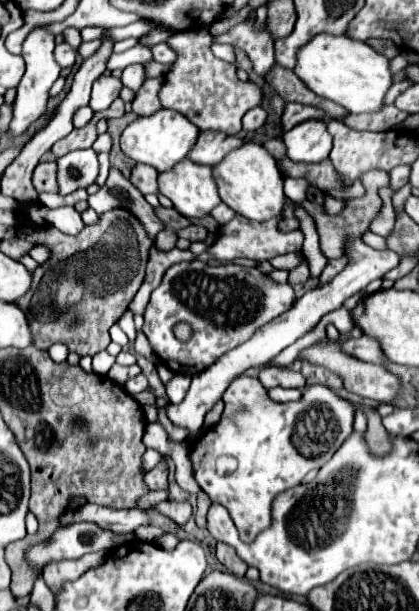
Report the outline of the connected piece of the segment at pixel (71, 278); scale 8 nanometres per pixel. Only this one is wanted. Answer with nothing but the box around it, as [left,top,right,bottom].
[16,209,152,357]

